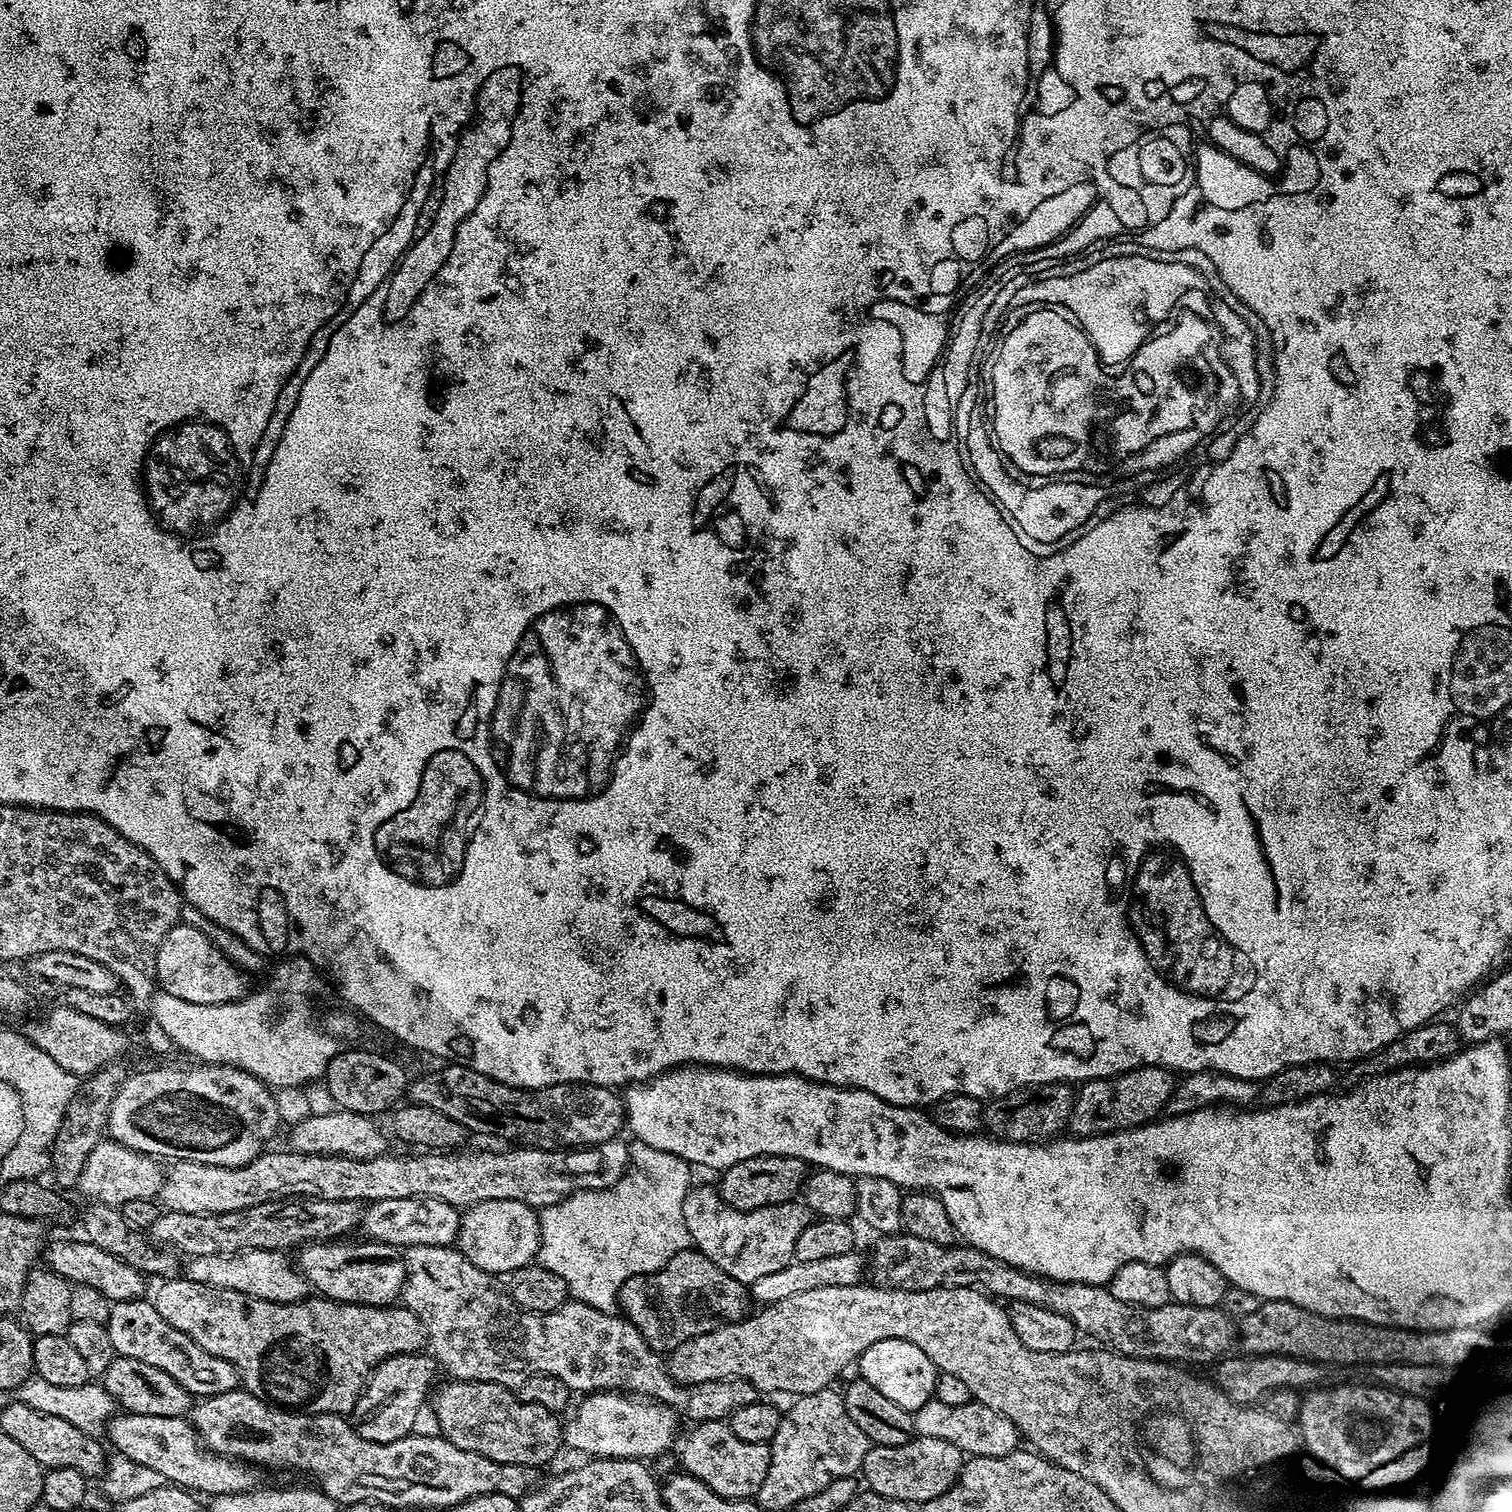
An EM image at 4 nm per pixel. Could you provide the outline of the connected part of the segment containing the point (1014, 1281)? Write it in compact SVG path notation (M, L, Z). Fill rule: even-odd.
M884 1234L877 1240L880 1241L872 1248L872 1260L870 1256L870 1280L872 1276L873 1285L911 1292L931 1288L978 1288L1004 1302L1030 1302L1068 1316L1072 1325L1083 1335L1085 1332L1093 1336L1097 1345L1119 1352L1121 1356L1188 1362L1184 1360L1192 1360L1195 1356L1219 1357L1238 1340L1238 1328L1233 1317L1220 1306L1207 1308L1169 1302L1143 1308L1114 1298L1105 1285L1062 1282L1034 1276L977 1248L926 1242L926 1238L914 1238L907 1234Z

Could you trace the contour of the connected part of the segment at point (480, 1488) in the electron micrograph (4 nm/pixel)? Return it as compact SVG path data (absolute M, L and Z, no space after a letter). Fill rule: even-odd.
M237 1390L197 1399L192 1405L190 1423L205 1445L211 1451L217 1452L219 1456L233 1456L236 1460L246 1460L249 1464L259 1466L261 1469L293 1468L296 1472L317 1476L320 1479L318 1484L322 1491L340 1506L385 1504L390 1510L396 1510L396 1508L444 1508L448 1510L452 1505L461 1504L464 1500L472 1500L476 1496L502 1494L523 1498L538 1484L537 1469L510 1462L494 1462L482 1454L474 1454L470 1450L462 1450L454 1446L439 1434L433 1434L433 1436L413 1434L398 1442L385 1444L366 1442L366 1438L362 1438L354 1431L351 1423L343 1415L335 1412L285 1410L279 1406L273 1406L267 1399L248 1390Z

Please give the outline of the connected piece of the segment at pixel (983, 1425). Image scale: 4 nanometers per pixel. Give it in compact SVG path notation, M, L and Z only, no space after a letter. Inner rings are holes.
M935 1398L927 1400L917 1412L912 1413L912 1430L916 1436L926 1438L942 1438L942 1442L950 1442L958 1446L961 1454L973 1456L1005 1456L1007 1452L1017 1451L1021 1447L1020 1431L998 1410L985 1404L969 1402L962 1406L950 1406L946 1402L938 1402Z

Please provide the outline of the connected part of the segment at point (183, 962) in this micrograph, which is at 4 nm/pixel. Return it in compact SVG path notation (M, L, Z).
M181 922L171 928L158 950L156 981L167 996L199 1005L220 1005L240 1000L250 990L249 976L239 965L225 955L201 927Z

